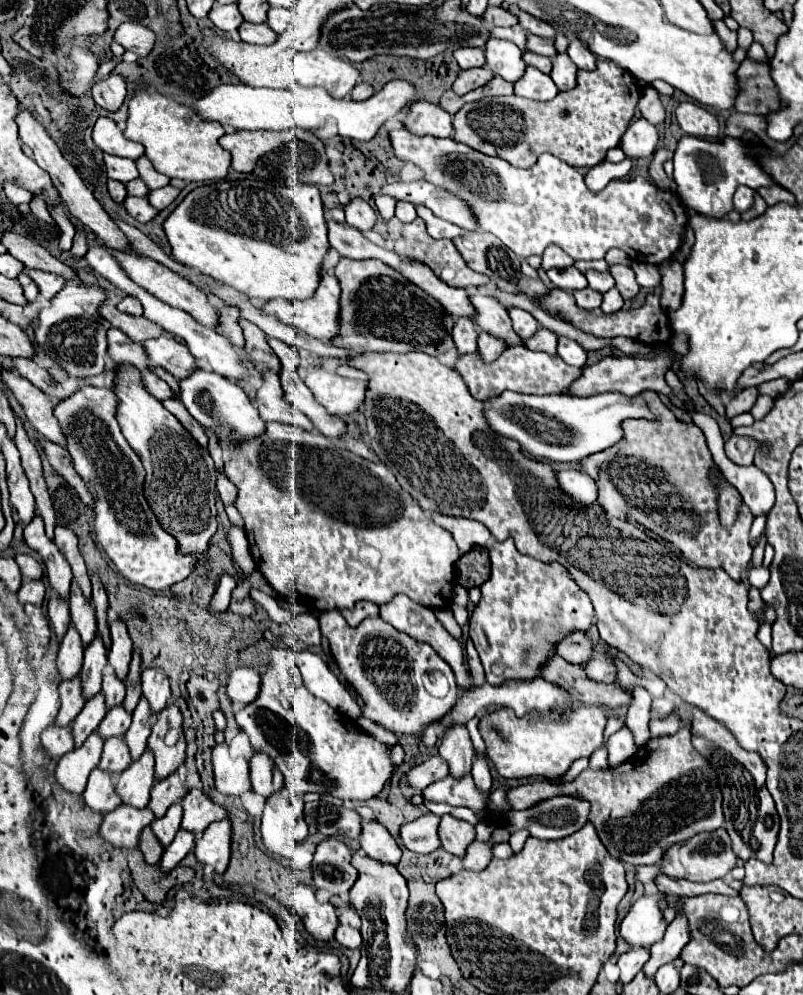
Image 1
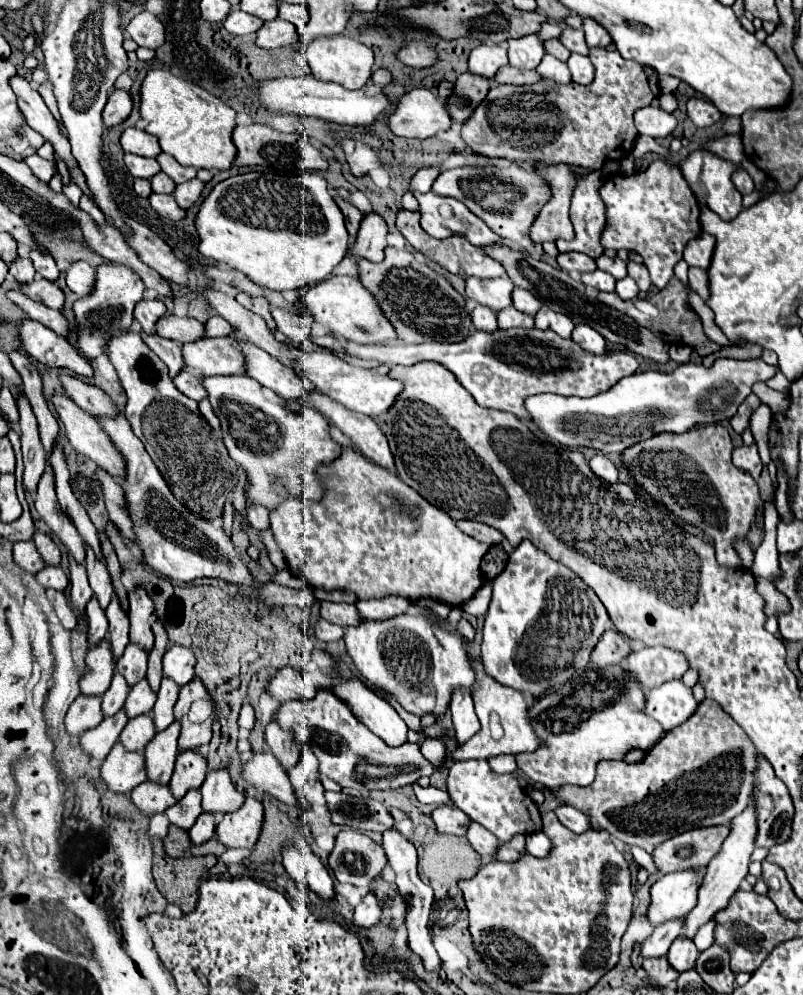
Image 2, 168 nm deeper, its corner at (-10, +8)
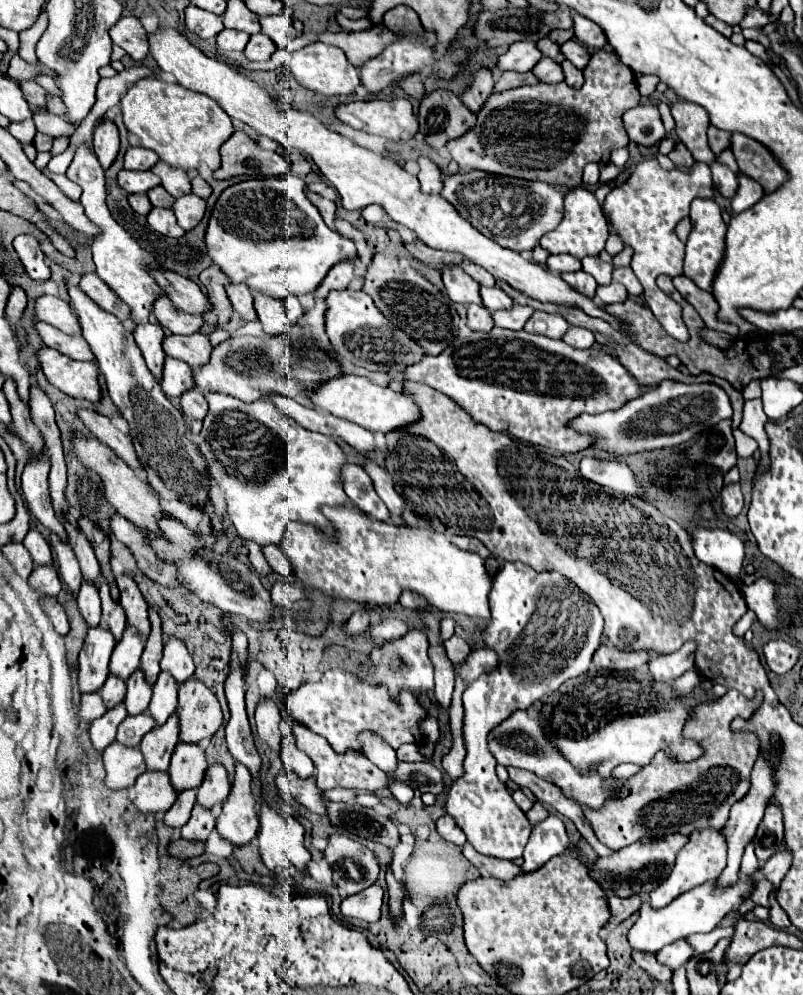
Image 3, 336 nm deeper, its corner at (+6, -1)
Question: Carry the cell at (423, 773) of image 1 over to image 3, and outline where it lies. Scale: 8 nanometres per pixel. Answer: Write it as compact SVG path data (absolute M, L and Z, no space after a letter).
M518 710L516 714L512 714L512 718L508 718L508 722L496 726L496 730L492 730L492 734L488 736L488 744L490 750L494 754L494 758L498 760L498 764L502 766L514 766L514 768L522 768L522 770L530 770L536 776L556 784L566 798L574 800L580 806L598 810L602 808L610 798L624 798L628 796L628 786L620 786L620 788L610 788L604 784L604 778L598 774L596 766L592 766L592 770L588 774L582 774L578 768L574 768L562 754L560 750L548 740L548 736L542 730L542 722L540 722L540 714L534 712L534 716L530 716L524 710Z

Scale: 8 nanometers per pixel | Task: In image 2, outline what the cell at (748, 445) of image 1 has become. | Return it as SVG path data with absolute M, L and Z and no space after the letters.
M756 443L752 445L740 445L734 449L732 453L732 461L736 467L748 471L752 477L760 477L762 473L762 461L760 461L760 455L758 455L758 447Z

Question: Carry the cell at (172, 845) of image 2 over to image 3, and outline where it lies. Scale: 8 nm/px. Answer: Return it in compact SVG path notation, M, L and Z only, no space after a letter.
M176 838L170 842L168 852L176 854L178 858L192 858L192 856L202 856L206 850L204 842L192 842L192 840L184 840L184 838Z

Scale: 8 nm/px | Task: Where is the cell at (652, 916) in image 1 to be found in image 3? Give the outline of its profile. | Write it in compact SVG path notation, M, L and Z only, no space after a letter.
M702 828L702 830L692 830L688 836L688 842L682 846L682 850L676 856L676 864L664 884L660 884L652 894L650 894L650 904L654 908L662 908L670 904L674 898L680 894L704 884L708 878L718 878L722 870L726 868L726 836L722 828Z

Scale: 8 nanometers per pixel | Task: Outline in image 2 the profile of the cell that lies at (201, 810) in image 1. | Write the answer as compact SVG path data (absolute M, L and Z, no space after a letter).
M210 771L206 781L200 787L202 793L202 811L212 815L224 815L230 811L238 811L244 803L244 795L236 791L230 781L228 771Z

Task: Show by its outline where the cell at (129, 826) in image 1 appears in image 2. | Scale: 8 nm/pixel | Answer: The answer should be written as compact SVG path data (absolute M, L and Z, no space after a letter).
M144 781L136 789L132 789L130 797L132 797L134 807L138 807L138 811L148 817L154 813L162 813L170 805L176 803L176 799L172 797L166 785L156 785L152 781Z

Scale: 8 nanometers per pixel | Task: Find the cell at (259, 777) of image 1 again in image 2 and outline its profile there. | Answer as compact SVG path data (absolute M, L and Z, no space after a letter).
M270 721L270 725L266 727L266 743L270 747L270 753L278 759L278 763L282 765L284 771L292 769L300 757L300 749L294 745L292 741L292 733L280 729L276 725L276 721Z

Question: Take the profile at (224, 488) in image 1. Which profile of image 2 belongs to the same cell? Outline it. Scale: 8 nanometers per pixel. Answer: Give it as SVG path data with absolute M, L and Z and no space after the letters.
M252 501L246 503L246 517L254 529L266 529L268 527L268 511L266 507L258 507Z

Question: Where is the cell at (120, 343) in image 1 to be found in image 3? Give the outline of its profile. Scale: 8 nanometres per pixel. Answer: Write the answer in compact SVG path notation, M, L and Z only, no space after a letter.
M166 358L164 378L162 378L160 386L168 398L180 398L184 392L188 392L196 386L194 376L192 376L192 368L186 362Z

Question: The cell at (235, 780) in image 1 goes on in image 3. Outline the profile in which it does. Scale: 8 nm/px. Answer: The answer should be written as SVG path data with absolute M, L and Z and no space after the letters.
M290 770L280 774L276 780L280 792L284 798L294 798L300 804L304 804L308 810L316 814L326 814L326 800L322 798L322 790L316 786L316 780L310 778L300 778L298 774L292 774Z

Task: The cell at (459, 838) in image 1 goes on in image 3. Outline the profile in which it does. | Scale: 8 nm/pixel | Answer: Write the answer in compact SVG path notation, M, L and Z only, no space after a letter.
M468 844L462 846L462 852L480 870L482 876L492 876L492 878L500 878L500 880L512 880L518 874L522 874L522 868L516 866L514 862L498 860L498 858L488 858L488 856L478 854L476 850L472 850L472 846L468 846Z

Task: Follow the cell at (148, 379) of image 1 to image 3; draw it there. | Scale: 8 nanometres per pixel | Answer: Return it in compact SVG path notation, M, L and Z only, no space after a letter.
M198 388L196 390L190 390L188 394L184 394L184 398L180 398L178 404L182 406L182 414L186 418L204 420L204 416L208 414L208 402L206 402L204 394Z

